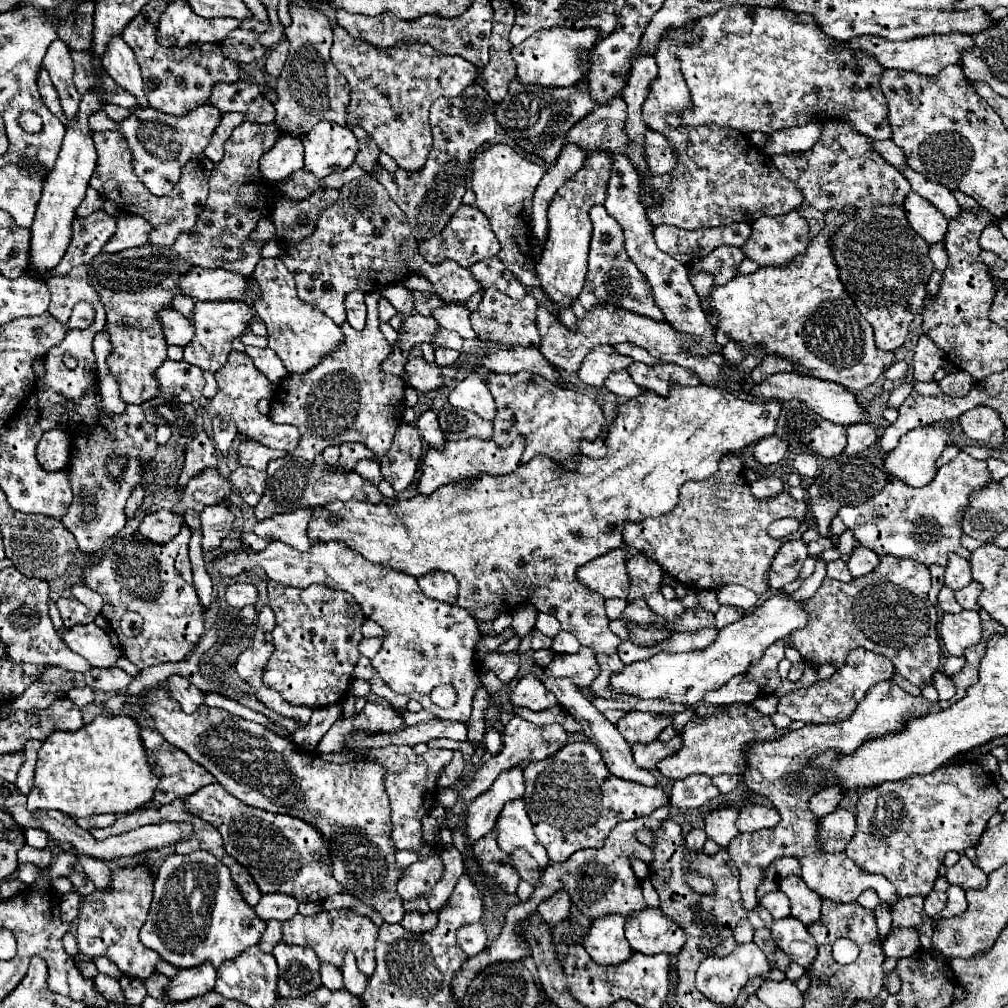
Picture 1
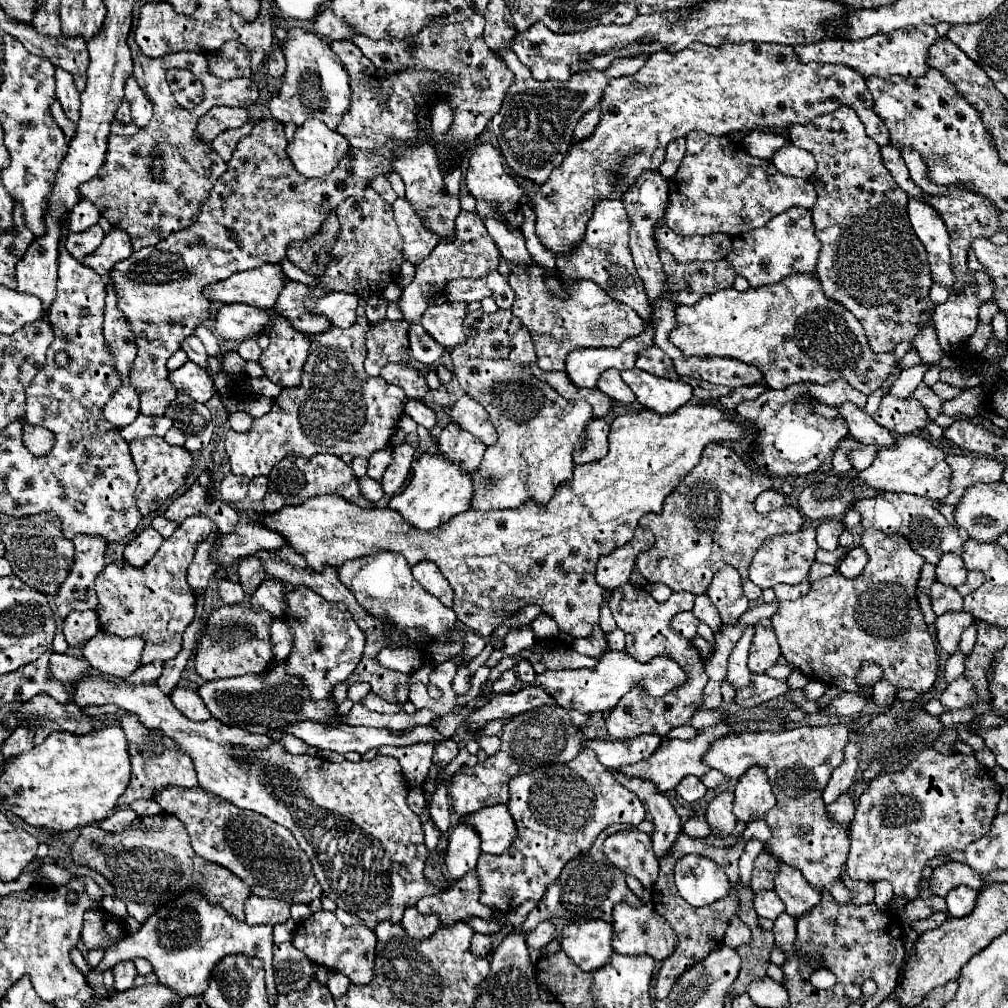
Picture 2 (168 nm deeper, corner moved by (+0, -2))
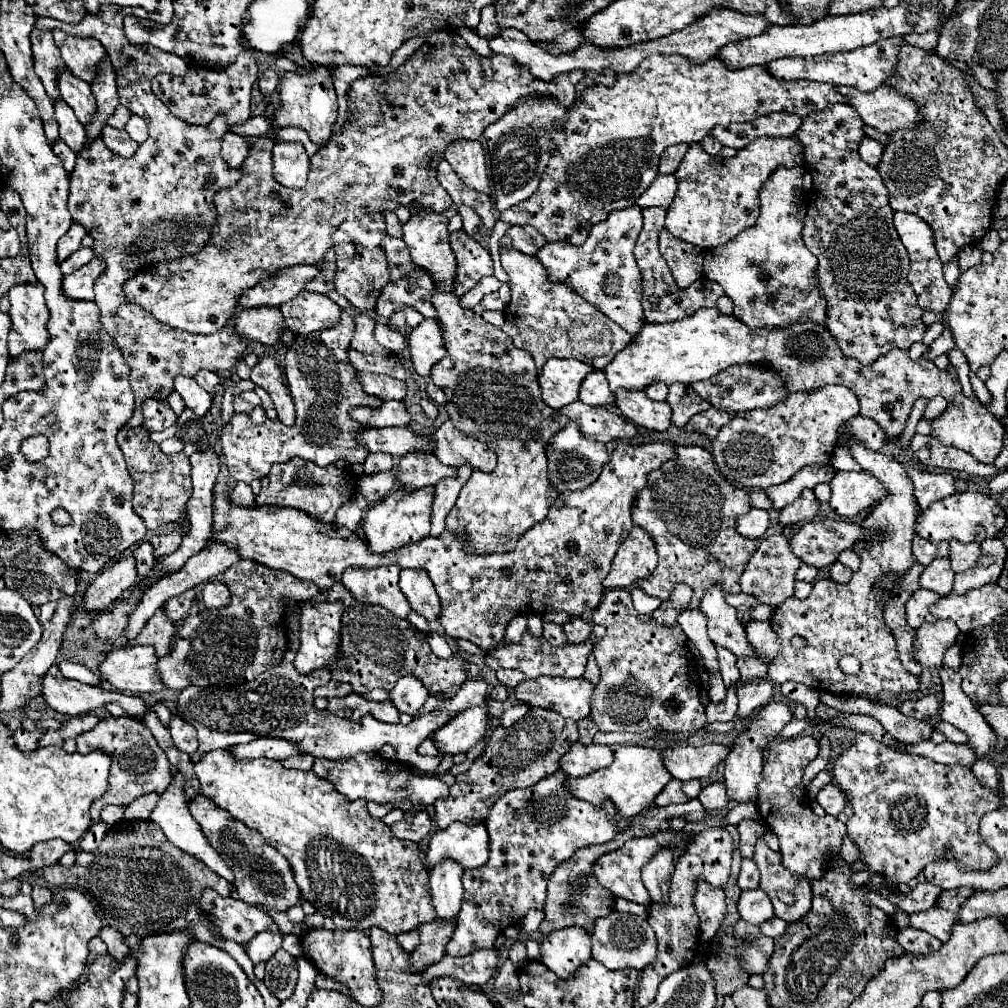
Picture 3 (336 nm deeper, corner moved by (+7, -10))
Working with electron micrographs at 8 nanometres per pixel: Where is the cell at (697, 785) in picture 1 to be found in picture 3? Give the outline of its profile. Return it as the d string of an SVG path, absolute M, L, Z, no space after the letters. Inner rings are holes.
M673 780L669 782L663 792L655 798L655 804L657 806L669 806L669 804L681 804L681 802L687 802L689 798L685 796L685 792L681 790L681 782L679 780Z

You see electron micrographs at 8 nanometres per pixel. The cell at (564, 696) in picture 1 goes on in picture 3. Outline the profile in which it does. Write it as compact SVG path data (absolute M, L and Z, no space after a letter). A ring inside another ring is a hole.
M661 846L657 854L643 866L641 880L647 886L653 902L663 902L663 898L667 898L667 886L671 880L673 866L675 862L669 846Z

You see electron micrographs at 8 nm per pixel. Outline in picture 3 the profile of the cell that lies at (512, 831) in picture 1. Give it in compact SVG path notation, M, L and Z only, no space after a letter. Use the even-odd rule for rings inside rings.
M453 822L445 830L437 830L429 842L425 866L431 868L443 858L453 858L465 868L479 868L489 860L489 832L481 824Z

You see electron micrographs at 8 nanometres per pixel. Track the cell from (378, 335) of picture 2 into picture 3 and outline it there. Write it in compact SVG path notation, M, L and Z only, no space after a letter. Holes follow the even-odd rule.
M355 316L355 332L351 338L349 358L355 370L359 372L377 372L387 374L397 380L405 380L405 368L391 350L383 350L373 336L375 320L371 316Z

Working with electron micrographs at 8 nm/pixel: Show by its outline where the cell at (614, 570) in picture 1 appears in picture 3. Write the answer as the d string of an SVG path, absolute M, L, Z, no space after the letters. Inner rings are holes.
M639 528L637 534L629 534L617 550L611 572L603 578L603 588L627 588L635 580L649 576L657 566L657 552L651 536Z

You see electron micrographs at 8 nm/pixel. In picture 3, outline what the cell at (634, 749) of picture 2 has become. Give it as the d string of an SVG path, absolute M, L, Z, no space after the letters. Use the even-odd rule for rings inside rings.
M575 742L575 746L571 746L571 752L563 756L561 768L573 778L581 778L595 770L611 766L611 762L613 762L611 746L599 746L599 744L583 746L581 742Z

